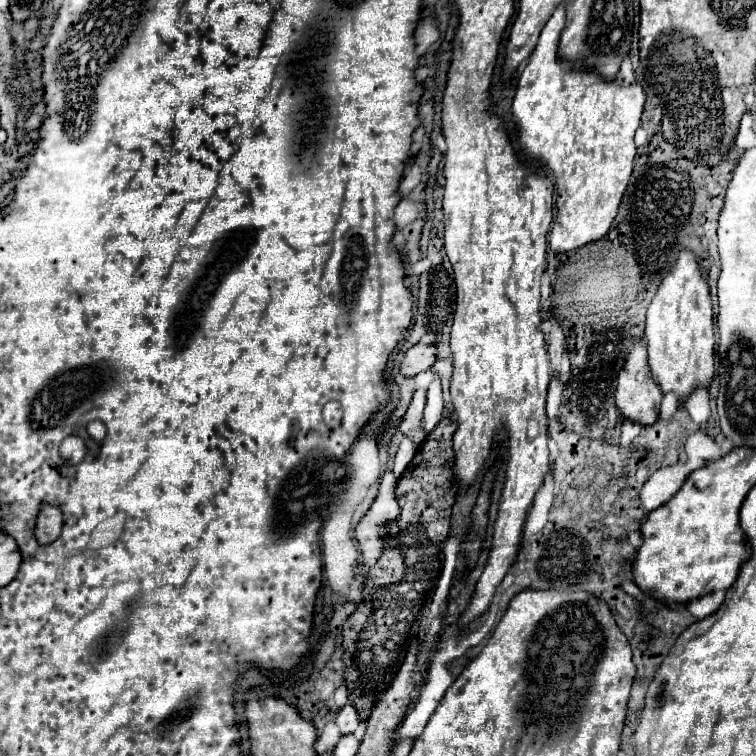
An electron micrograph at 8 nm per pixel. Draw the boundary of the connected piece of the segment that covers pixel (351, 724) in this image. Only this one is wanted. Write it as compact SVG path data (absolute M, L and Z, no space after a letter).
M346 704L346 706L338 712L338 716L336 716L336 724L338 724L338 728L340 728L342 734L354 732L354 730L358 728L358 724L360 724L358 710L356 710L352 704Z

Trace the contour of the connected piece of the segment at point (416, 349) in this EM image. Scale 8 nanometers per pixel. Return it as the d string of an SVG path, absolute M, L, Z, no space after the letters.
M416 344L406 352L400 372L404 376L416 376L424 370L430 370L436 362L436 346L432 344Z

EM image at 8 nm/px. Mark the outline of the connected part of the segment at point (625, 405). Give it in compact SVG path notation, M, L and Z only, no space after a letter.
M642 340L632 344L632 348L626 356L626 362L624 362L622 370L618 372L618 386L616 386L614 396L616 396L616 406L618 406L618 410L622 412L624 418L630 418L630 420L634 420L638 424L644 424L644 426L650 426L658 420L662 390L660 390L658 382L654 380L654 376L650 372L648 352L646 352L646 344Z

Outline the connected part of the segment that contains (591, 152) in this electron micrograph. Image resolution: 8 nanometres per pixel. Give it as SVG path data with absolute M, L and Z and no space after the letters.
M558 6L552 18L546 22L538 46L534 48L526 70L520 76L516 98L512 102L512 114L518 124L518 138L524 156L534 158L552 172L556 192L556 218L549 232L549 244L554 252L568 252L584 244L596 242L606 236L612 220L616 218L620 200L632 174L632 162L636 156L634 134L640 126L646 94L638 82L622 84L618 78L606 80L594 70L576 68L572 62L558 54L560 32L566 22L566 8Z

